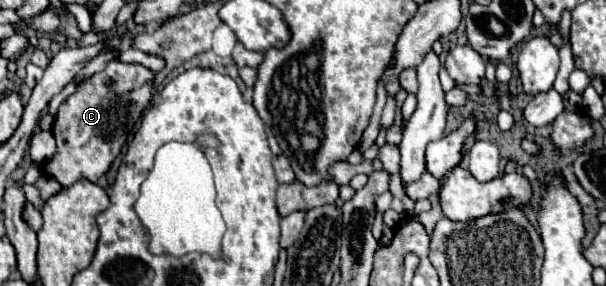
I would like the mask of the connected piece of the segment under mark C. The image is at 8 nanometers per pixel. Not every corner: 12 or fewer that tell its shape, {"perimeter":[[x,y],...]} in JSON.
{"perimeter":[[117,58],[59,106],[63,188],[97,182],[151,102],[153,72]]}

